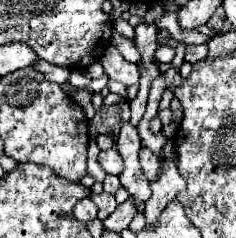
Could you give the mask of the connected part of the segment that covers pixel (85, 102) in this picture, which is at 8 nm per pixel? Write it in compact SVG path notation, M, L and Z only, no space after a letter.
M79 90L77 94L73 94L73 100L83 108L83 112L85 112L87 118L93 118L95 108L91 106L91 92L89 90Z

